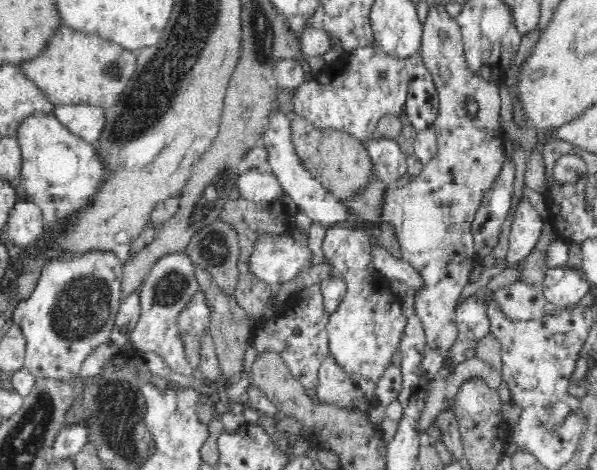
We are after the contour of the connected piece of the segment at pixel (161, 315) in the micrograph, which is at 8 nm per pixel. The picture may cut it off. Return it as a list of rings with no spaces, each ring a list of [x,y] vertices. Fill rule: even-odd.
[[[181,251],[162,254],[149,268],[140,291],[140,315],[136,325],[128,334],[123,349],[131,349],[141,354],[155,352],[175,374],[191,376],[197,374],[195,368],[185,360],[185,355],[176,337],[175,319],[179,311],[198,291],[196,267],[191,259]]]

